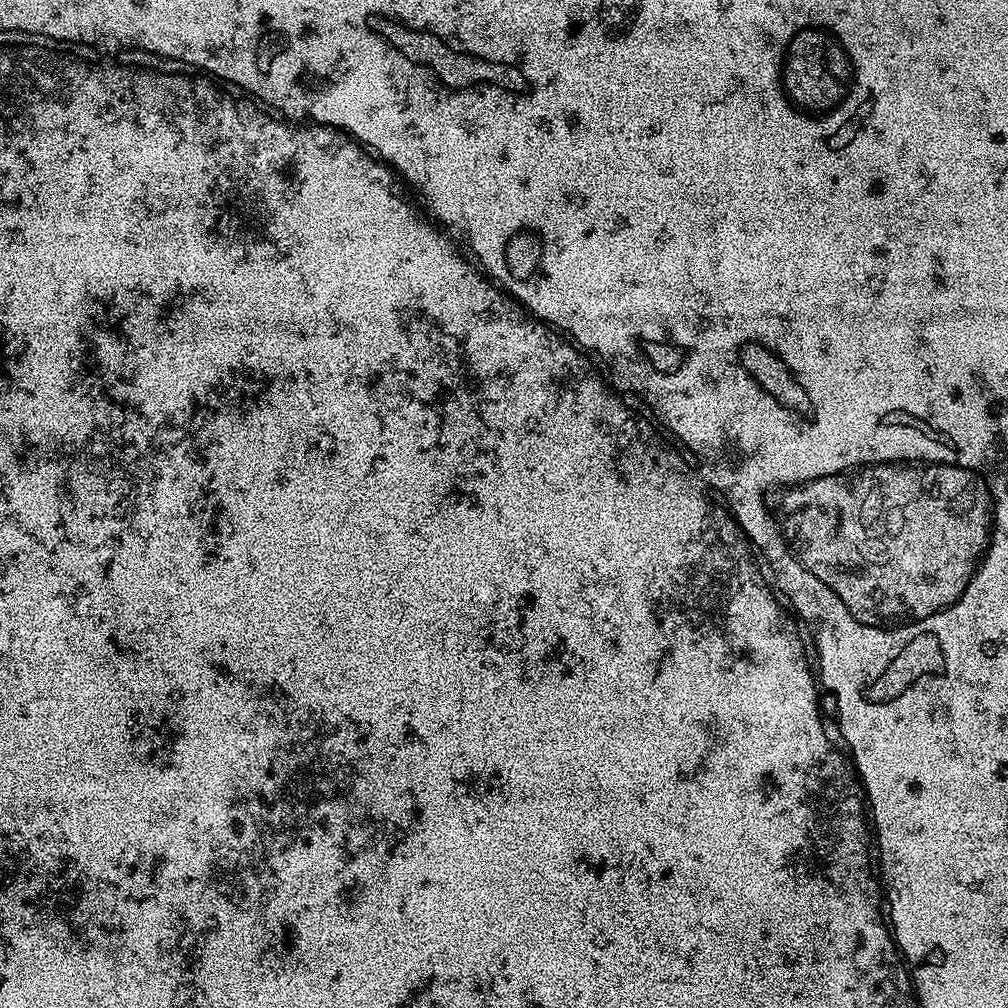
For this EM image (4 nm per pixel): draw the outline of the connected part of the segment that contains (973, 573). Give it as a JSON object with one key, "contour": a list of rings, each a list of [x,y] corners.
{"contour":[[[932,456],[856,460],[856,464],[850,465],[846,472],[814,478],[804,484],[793,484],[785,492],[788,493],[780,500],[778,523],[793,556],[820,558],[820,532],[852,532],[852,620],[856,620],[860,628],[880,632],[880,636],[888,636],[888,632],[904,632],[904,628],[916,628],[916,624],[924,624],[924,620],[936,620],[936,616],[952,612],[952,608],[956,608],[956,604],[968,596],[968,588],[976,584],[976,576],[984,572],[984,564],[988,564],[988,556],[992,556],[992,544],[996,544],[996,524],[1000,524],[1000,504],[996,504],[996,492],[992,492],[988,472],[980,472],[980,468],[972,468],[972,464],[956,464],[956,460],[932,460]]]}

